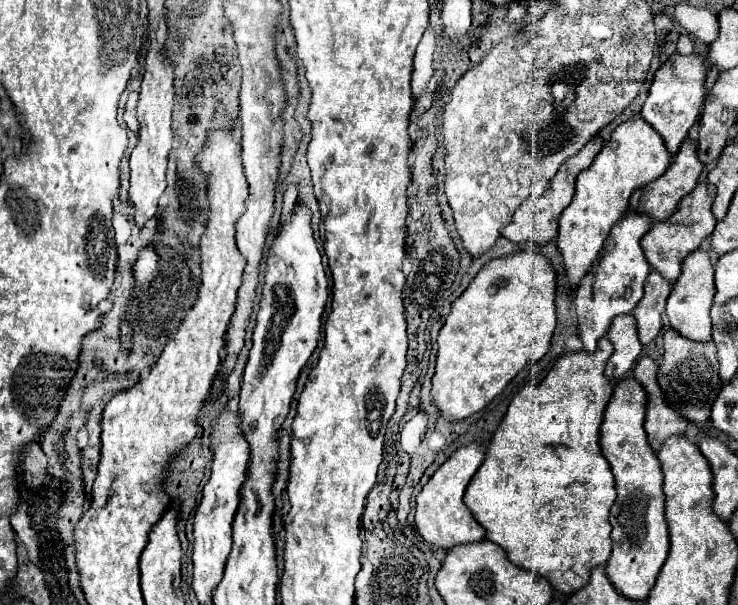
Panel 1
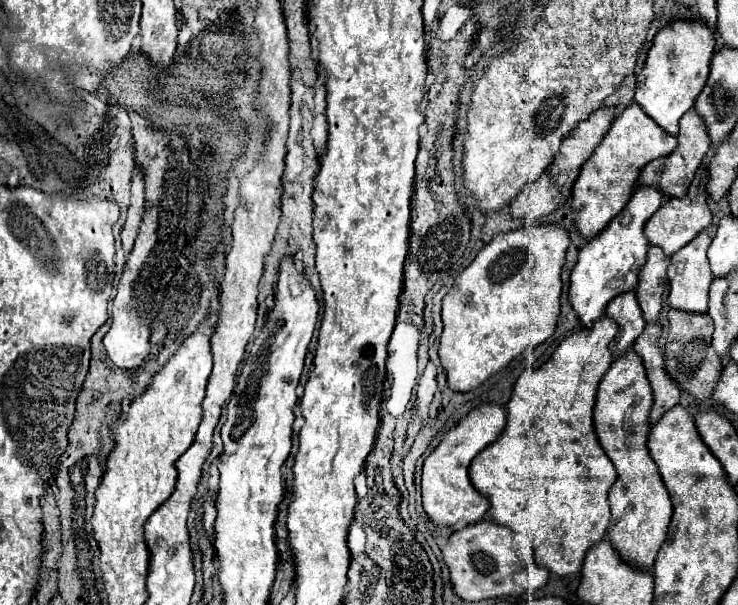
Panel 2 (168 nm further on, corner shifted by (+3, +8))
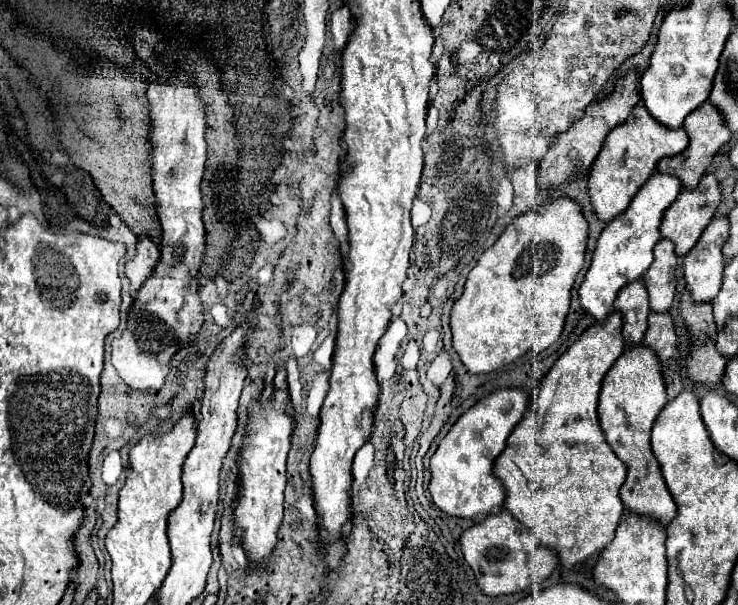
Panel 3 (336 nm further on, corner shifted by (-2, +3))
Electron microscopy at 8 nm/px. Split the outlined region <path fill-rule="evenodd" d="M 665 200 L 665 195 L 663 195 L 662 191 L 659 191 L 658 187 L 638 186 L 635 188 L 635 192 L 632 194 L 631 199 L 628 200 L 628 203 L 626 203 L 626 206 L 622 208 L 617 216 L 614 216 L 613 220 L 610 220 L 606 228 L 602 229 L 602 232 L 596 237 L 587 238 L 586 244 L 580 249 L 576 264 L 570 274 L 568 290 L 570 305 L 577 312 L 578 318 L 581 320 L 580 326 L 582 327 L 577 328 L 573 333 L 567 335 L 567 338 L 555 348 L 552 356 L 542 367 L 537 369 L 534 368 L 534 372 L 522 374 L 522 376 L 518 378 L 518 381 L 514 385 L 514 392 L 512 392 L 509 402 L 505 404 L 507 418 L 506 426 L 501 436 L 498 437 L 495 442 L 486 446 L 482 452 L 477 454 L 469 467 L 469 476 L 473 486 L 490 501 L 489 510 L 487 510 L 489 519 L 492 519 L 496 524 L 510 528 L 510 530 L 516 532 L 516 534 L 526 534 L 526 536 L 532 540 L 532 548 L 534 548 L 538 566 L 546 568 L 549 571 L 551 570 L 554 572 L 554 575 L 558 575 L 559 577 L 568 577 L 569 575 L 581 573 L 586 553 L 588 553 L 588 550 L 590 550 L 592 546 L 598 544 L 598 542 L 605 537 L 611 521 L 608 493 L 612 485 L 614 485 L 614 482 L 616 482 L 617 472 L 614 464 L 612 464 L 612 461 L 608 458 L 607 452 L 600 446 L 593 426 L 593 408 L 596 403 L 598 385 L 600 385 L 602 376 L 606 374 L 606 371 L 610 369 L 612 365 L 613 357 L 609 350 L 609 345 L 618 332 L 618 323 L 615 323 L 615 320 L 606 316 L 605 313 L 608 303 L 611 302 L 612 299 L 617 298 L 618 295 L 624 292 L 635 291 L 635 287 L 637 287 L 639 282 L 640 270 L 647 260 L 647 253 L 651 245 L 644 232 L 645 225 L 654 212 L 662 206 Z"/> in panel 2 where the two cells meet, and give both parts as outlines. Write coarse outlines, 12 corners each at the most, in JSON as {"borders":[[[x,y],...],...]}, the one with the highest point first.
{"borders":[[[638,186],[570,274],[570,305],[592,328],[635,291],[665,200]],[[618,323],[514,385],[469,476],[536,563],[581,573],[617,472],[593,408]]]}

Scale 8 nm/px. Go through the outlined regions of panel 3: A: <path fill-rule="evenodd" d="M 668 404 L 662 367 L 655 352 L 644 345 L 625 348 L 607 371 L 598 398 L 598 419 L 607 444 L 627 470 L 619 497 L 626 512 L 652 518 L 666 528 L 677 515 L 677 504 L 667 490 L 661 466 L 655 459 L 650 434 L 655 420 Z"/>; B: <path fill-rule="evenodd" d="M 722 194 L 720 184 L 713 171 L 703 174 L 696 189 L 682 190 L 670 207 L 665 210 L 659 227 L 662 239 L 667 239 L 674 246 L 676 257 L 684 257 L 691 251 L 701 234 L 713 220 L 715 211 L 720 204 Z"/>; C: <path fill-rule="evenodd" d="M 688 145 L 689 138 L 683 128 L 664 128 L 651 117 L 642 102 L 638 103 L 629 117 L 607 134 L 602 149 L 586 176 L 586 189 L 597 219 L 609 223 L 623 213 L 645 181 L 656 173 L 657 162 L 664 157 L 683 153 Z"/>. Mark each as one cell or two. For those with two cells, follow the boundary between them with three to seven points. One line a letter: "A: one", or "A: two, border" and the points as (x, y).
A: one
B: one
C: one

